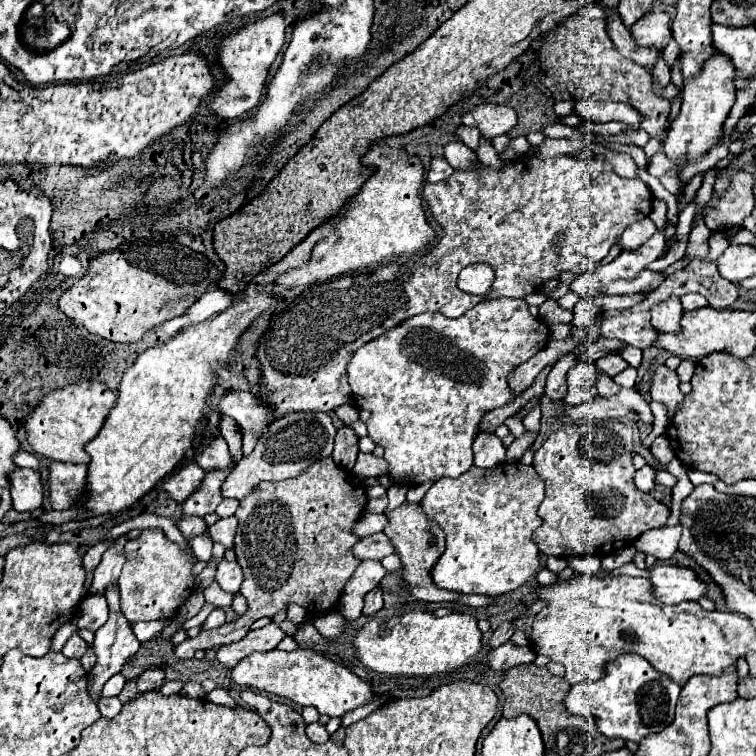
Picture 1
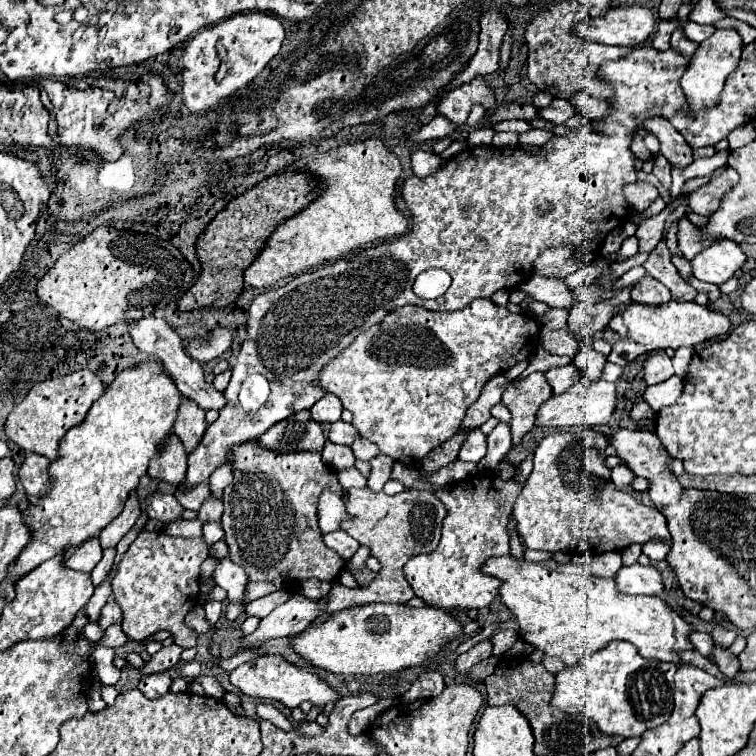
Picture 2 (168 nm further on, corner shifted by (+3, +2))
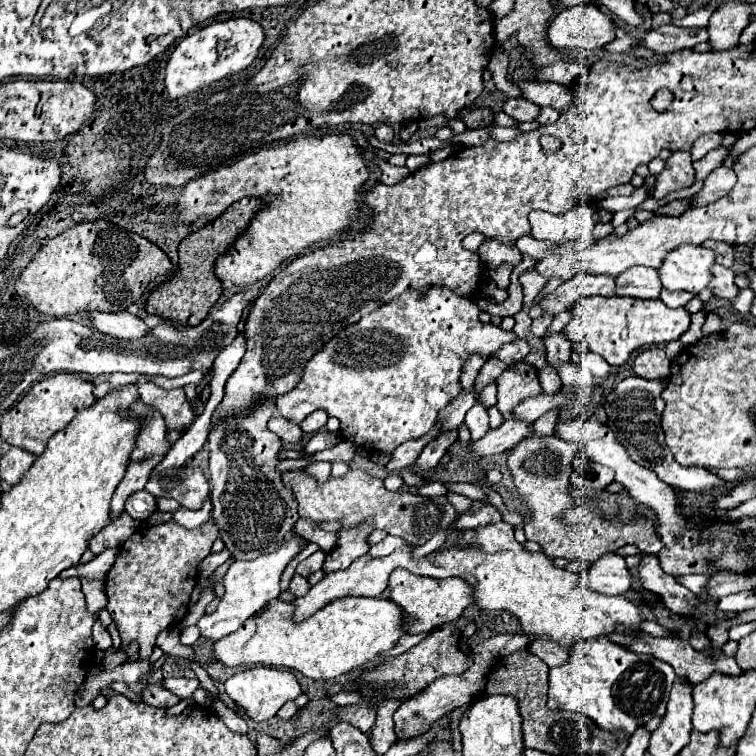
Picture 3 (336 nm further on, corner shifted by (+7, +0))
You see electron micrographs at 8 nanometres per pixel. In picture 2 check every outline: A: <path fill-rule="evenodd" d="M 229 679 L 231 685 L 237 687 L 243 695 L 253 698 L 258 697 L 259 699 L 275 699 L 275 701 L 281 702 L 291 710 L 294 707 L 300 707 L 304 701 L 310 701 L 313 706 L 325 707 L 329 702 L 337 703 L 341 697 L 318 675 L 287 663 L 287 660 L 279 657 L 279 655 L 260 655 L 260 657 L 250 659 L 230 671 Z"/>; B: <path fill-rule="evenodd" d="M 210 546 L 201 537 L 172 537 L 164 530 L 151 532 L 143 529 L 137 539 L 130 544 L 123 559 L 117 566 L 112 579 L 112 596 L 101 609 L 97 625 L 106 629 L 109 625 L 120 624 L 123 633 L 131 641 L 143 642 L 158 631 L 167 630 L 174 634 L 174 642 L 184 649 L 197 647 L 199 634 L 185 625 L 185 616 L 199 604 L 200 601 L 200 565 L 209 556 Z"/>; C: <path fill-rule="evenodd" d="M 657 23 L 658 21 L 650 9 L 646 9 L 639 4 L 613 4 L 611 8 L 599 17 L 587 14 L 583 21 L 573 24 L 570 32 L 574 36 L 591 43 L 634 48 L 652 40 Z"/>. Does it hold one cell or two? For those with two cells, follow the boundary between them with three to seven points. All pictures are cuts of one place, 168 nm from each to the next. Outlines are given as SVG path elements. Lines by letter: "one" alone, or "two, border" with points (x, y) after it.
A: one
B: two, border (111, 596), (121, 611), (120, 624)
C: one

